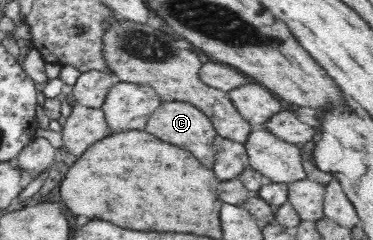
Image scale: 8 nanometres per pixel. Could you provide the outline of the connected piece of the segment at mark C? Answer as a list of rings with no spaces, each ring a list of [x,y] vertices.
[[[176,101],[162,102],[161,104],[162,106],[151,114],[150,120],[148,120],[148,126],[146,126],[146,132],[154,134],[156,138],[160,138],[164,142],[170,142],[170,144],[176,144],[176,146],[186,148],[188,152],[192,152],[194,156],[198,156],[198,160],[204,166],[212,168],[216,154],[213,142],[218,135],[212,121],[202,110],[190,102]]]

